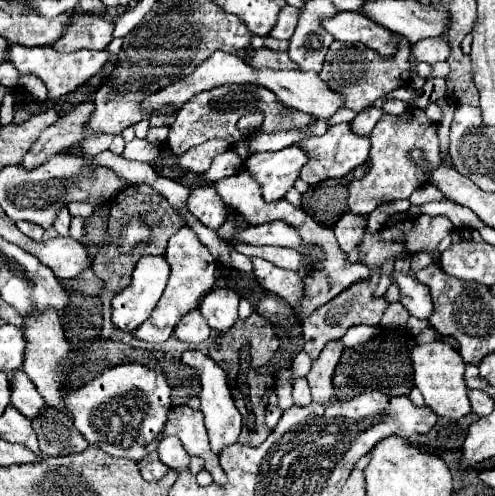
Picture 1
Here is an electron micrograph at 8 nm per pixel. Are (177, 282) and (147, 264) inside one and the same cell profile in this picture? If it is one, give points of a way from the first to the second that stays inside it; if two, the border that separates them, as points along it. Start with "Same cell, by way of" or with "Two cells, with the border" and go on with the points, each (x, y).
Two cells, with the border (133, 334), (144, 321), (147, 321), (152, 316), (166, 288), (168, 277), (170, 276), (170, 266), (164, 256)

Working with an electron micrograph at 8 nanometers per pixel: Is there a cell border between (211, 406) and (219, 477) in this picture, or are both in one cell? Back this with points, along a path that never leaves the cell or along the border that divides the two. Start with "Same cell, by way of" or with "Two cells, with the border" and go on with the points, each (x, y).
Two cells, with the border (201, 410), (204, 416), (204, 423), (206, 429), (208, 430), (210, 447), (212, 448), (212, 451), (215, 452), (216, 455), (220, 456)

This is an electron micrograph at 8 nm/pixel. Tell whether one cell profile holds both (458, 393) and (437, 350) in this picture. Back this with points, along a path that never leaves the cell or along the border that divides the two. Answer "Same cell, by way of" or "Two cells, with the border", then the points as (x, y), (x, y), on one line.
Same cell, by way of (459, 391), (447, 370)

